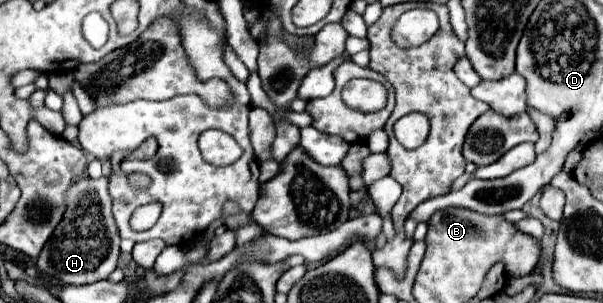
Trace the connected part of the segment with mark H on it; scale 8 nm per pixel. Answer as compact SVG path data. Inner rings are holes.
M82 177L66 191L66 213L36 261L44 275L56 277L64 285L88 285L106 279L116 269L120 235L112 217L108 181L108 177Z

